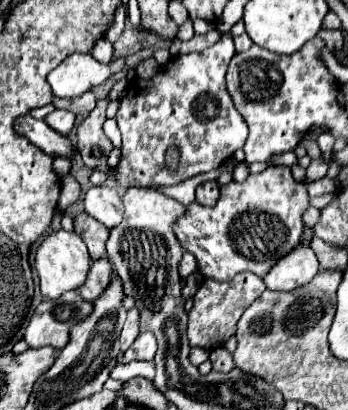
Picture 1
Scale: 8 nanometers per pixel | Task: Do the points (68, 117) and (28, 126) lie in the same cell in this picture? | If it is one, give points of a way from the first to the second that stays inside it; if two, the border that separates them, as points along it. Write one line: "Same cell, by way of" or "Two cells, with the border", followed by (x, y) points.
Two cells, with the border (45, 120), (55, 130), (68, 136)

